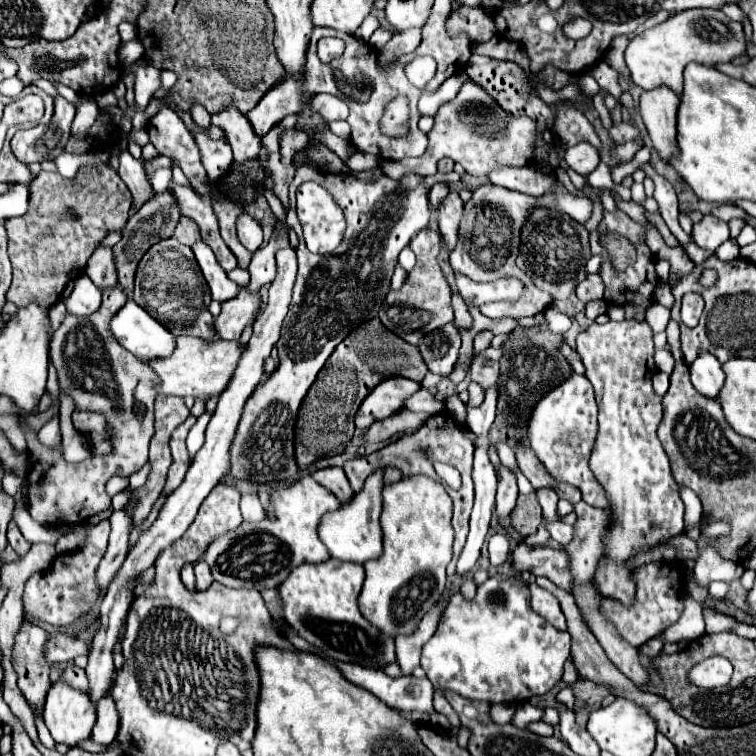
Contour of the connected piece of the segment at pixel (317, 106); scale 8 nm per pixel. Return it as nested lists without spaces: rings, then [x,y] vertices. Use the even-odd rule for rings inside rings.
[[[317,94],[315,98],[311,98],[311,108],[329,124],[335,120],[345,120],[349,114],[347,104],[331,94]]]

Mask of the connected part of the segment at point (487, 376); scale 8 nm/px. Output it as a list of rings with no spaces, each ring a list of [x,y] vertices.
[[[487,348],[483,350],[471,364],[471,380],[479,382],[485,390],[497,380],[499,376],[499,362],[501,362],[501,350],[499,348]]]

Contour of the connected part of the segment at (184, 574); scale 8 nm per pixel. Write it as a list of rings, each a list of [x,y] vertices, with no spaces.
[[[191,563],[185,564],[180,574],[185,586],[191,591],[195,590],[196,579],[194,574],[194,565]]]

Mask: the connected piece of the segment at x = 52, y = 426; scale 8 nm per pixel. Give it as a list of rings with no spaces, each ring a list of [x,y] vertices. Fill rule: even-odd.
[[[59,416],[49,420],[41,430],[39,430],[39,440],[47,446],[57,446],[61,442],[61,432],[59,432]]]

